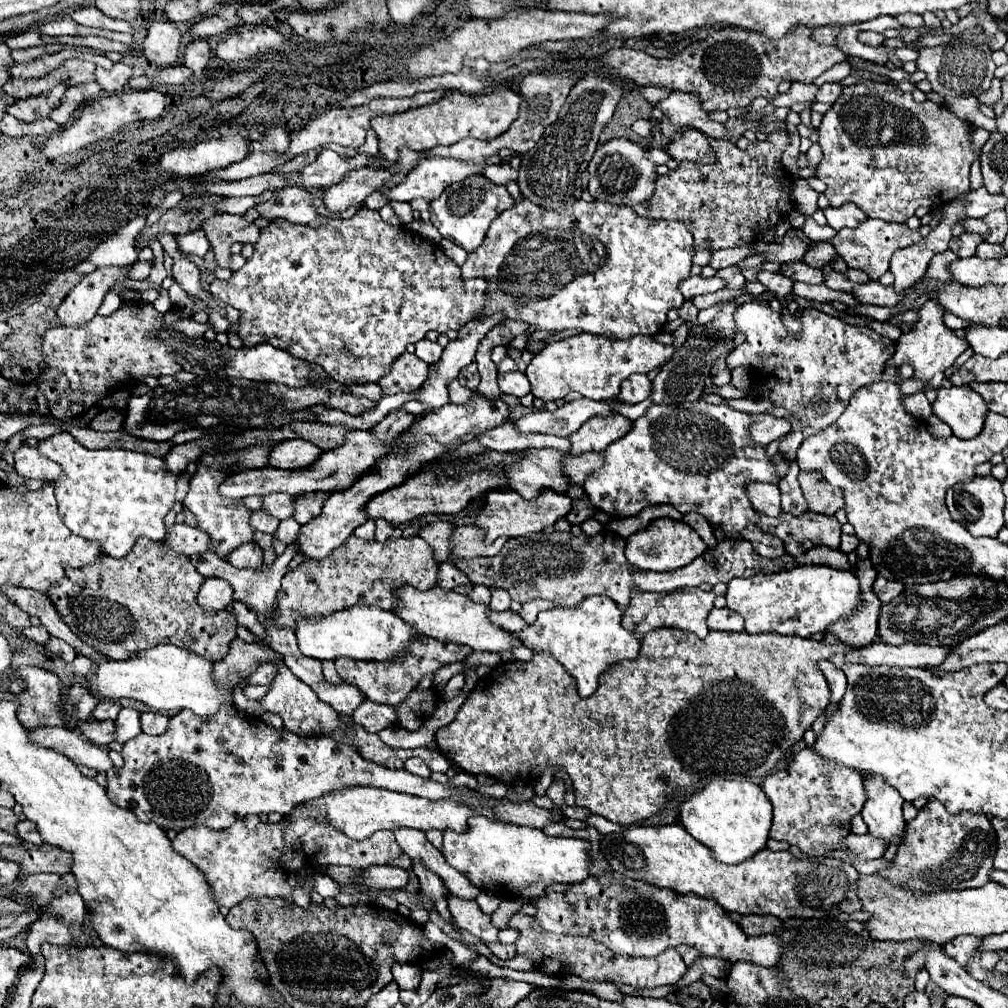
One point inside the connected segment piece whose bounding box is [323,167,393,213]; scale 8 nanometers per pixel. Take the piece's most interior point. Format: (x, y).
(357, 186)

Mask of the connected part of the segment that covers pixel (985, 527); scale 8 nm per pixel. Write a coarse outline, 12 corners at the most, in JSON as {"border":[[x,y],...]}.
{"border":[[995,477],[947,491],[947,509],[973,537],[997,537],[1005,495]]}

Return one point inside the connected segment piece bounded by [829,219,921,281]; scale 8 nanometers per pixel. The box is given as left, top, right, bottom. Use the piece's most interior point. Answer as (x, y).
(869, 247)

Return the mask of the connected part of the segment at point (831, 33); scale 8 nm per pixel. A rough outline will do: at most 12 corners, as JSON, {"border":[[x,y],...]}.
{"border":[[819,27],[813,39],[835,45],[839,27]]}

